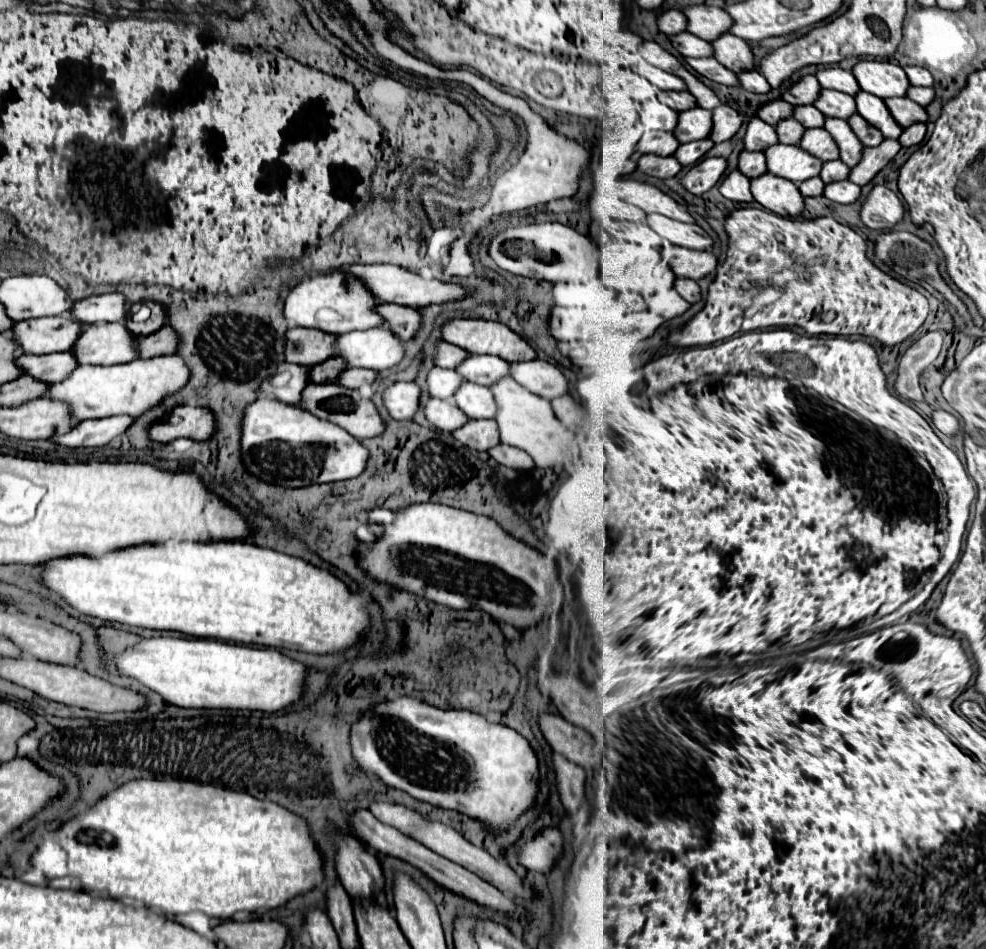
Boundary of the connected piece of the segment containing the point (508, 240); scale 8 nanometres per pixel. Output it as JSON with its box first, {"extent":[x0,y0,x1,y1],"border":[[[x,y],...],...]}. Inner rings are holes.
{"extent":[487,222,599,282],"border":[[[533,222],[533,224],[507,226],[497,234],[493,234],[487,254],[501,270],[547,282],[575,280],[585,272],[589,274],[593,270],[593,264],[597,268],[599,262],[599,248],[593,246],[587,236],[559,222],[541,222],[541,224]]]}

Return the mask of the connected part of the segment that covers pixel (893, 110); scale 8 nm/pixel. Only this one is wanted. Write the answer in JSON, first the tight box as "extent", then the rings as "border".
{"extent":[885,98,927,128],"border":[[[893,98],[893,100],[885,100],[885,106],[889,108],[889,114],[893,116],[893,120],[897,120],[897,124],[901,124],[901,128],[915,124],[915,122],[925,122],[927,114],[923,110],[923,106],[911,102],[909,98]]]}

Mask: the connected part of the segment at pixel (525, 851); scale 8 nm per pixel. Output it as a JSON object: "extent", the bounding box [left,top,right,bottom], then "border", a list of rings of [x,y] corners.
{"extent":[519,828,563,872],"border":[[[543,828],[525,842],[519,850],[519,864],[525,866],[527,870],[537,870],[537,872],[549,872],[553,862],[561,856],[563,850],[563,838],[557,828]]]}

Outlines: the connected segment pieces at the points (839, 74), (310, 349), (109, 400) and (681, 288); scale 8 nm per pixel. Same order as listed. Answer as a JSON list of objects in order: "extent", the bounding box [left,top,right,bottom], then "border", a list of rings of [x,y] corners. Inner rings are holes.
[{"extent":[813,68,859,94],"border":[[[823,68],[823,70],[817,70],[813,76],[821,84],[821,88],[839,90],[839,92],[845,92],[845,94],[857,94],[859,92],[859,86],[857,86],[853,74],[847,72],[847,70]]]},{"extent":[285,328,333,368],"border":[[[289,328],[285,332],[285,362],[301,364],[311,368],[311,364],[325,362],[333,356],[333,334],[309,328]]]},{"extent":[45,356,189,422],"border":[[[155,356],[149,360],[131,360],[127,364],[115,366],[77,366],[63,382],[55,382],[45,390],[45,400],[65,402],[71,416],[79,422],[89,418],[109,418],[109,416],[141,416],[145,410],[159,404],[165,396],[177,392],[185,386],[189,370],[185,362],[177,356]]]},{"extent":[673,278,701,304],"border":[[[677,278],[673,288],[679,292],[681,298],[685,298],[689,304],[695,304],[699,298],[701,298],[701,292],[699,292],[699,286],[697,282],[689,280],[689,278]]]}]

